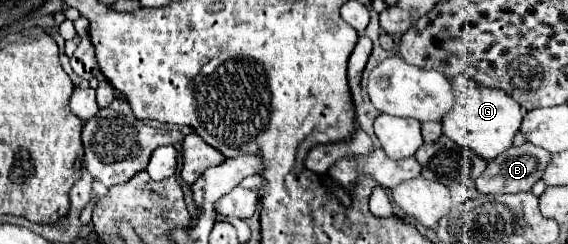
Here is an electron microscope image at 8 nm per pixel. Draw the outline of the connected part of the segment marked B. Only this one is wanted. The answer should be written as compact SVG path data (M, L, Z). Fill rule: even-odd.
M525 143L511 147L499 157L491 159L487 169L475 179L477 193L503 195L529 191L541 177L551 159L551 153Z

